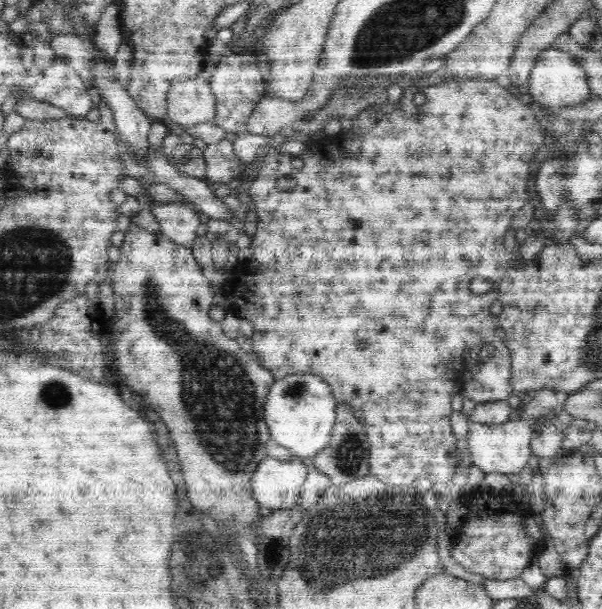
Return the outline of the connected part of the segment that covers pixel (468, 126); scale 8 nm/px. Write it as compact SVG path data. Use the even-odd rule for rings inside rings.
M473 78L473 79L463 79L463 80L461 80L461 79L453 79L453 80L449 80L449 81L447 81L447 82L443 82L443 83L441 83L441 84L437 84L437 85L436 85L436 86L427 86L427 87L421 87L421 88L418 88L418 87L415 87L415 88L410 88L410 89L407 89L407 90L406 90L406 91L405 91L405 93L404 93L404 95L403 95L403 97L402 97L402 98L401 98L401 99L400 99L400 100L399 100L399 103L397 103L397 104L399 104L399 105L400 105L400 108L399 108L399 109L398 109L398 110L396 110L396 111L394 111L394 112L392 112L392 113L389 113L389 114L388 114L388 113L384 113L384 112L382 112L382 111L381 111L381 110L376 110L376 109L375 109L375 108L374 108L374 106L373 106L373 107L369 107L369 108L367 108L367 109L365 109L365 110L364 110L364 111L363 111L363 112L362 112L362 113L361 113L361 114L359 114L359 115L357 115L357 117L356 117L356 119L355 119L355 120L353 120L353 121L352 121L352 125L353 125L353 127L351 127L351 131L349 131L349 133L343 133L343 143L339 143L339 155L337 155L337 165L335 165L335 161L333 161L333 159L331 159L331 157L327 157L327 155L325 155L325 153L321 153L321 151L319 151L319 147L315 147L315 144L319 144L319 140L318 140L318 139L312 139L312 140L311 140L311 141L309 141L309 142L307 142L307 150L306 150L306 151L304 151L304 152L303 152L303 153L302 153L302 154L301 154L301 155L300 155L300 156L298 156L298 157L293 157L293 156L291 156L291 155L289 155L289 154L283 154L283 153L281 153L281 152L280 152L280 150L279 150L279 149L276 149L276 148L274 148L274 147L273 147L273 148L267 148L267 149L266 149L266 150L265 150L265 152L264 152L264 153L263 153L263 154L262 154L262 155L261 155L261 156L260 156L260 161L261 161L261 163L259 163L259 165L260 165L260 174L259 174L259 175L257 175L257 177L255 177L255 180L254 180L254 181L253 181L253 182L252 182L252 183L251 183L251 184L250 184L250 185L249 185L249 188L248 188L248 191L247 191L247 192L248 192L248 194L249 194L249 196L250 196L250 198L251 198L251 199L252 199L252 200L253 200L253 203L254 203L254 204L255 204L255 209L256 209L256 219L257 219L257 223L258 223L258 231L257 231L257 232L256 232L256 233L255 233L255 234L254 234L254 237L253 237L253 238L251 238L251 239L252 239L252 241L251 241L251 243L252 243L252 244L251 244L251 249L252 249L252 252L253 252L253 254L252 254L252 258L251 258L251 260L249 260L249 261L247 261L247 262L241 262L241 263L239 263L239 262L237 262L237 263L234 263L234 262L233 262L233 263L232 263L232 264L231 264L231 265L230 265L230 266L229 266L229 267L228 267L228 269L227 269L227 270L225 270L225 271L224 271L224 272L225 272L225 281L224 281L224 285L223 285L223 288L222 288L222 289L221 289L221 290L222 290L222 292L223 292L223 295L225 295L225 297L227 297L227 298L228 298L228 299L229 299L229 301L230 301L230 307L231 307L231 309L230 309L230 311L229 311L229 313L233 313L233 314L235 314L235 315L237 315L237 316L239 316L239 317L240 317L240 319L244 319L244 318L245 318L245 319L247 319L247 320L248 320L248 321L250 321L250 322L251 322L251 323L252 323L252 324L253 324L253 327L254 327L254 333L253 333L253 335L252 335L252 337L251 337L251 349L250 349L250 350L251 350L251 351L252 351L252 352L253 352L253 353L254 353L254 354L255 354L255 355L256 355L256 356L257 356L257 360L259 360L259 364L261 364L261 366L263 366L263 367L265 367L265 368L266 368L266 369L267 369L267 370L268 370L268 371L269 371L269 372L270 372L270 373L271 373L271 374L272 374L272 375L273 375L273 376L274 376L274 380L277 380L277 379L283 379L283 377L289 377L289 375L291 375L291 376L293 376L293 375L301 375L301 373L307 373L307 374L308 374L308 375L319 375L319 376L320 376L320 377L321 377L321 378L322 378L322 379L325 379L325 381L327 381L327 385L329 385L329 388L331 388L331 390L333 390L333 396L335 396L335 400L337 400L337 403L339 403L339 402L341 402L341 403L343 403L343 404L347 404L347 406L349 406L349 408L351 408L351 410L353 410L353 413L354 413L354 414L355 414L355 417L356 417L356 418L357 418L357 420L359 420L359 422L361 422L361 424L363 424L363 427L364 427L364 429L367 429L367 435L369 435L369 441L368 441L368 442L369 442L369 443L371 443L371 447L373 447L373 449L371 449L371 451L373 451L373 453L371 453L371 455L370 455L370 459L371 459L371 471L370 471L370 474L371 474L371 475L377 475L377 477L379 477L379 479L381 479L381 481L383 481L383 483L387 483L387 485L409 485L409 483L413 483L413 481L417 481L417 479L423 479L423 477L425 477L425 479L429 479L429 481L433 481L433 483L435 483L435 481L437 481L437 473L439 473L439 483L445 483L445 481L449 481L449 479L451 479L451 477L453 477L453 473L455 473L455 471L456 471L456 469L457 469L457 465L458 465L458 456L456 456L456 455L455 455L455 451L457 451L457 448L455 448L455 442L456 442L456 441L457 441L457 440L458 440L458 439L457 439L457 438L456 438L456 437L455 437L455 436L454 436L454 435L453 435L453 428L451 428L451 424L450 424L450 417L451 417L451 414L452 414L452 413L453 413L453 412L454 412L454 411L453 411L453 409L452 409L452 405L451 405L451 401L452 401L452 399L453 399L453 396L454 396L454 395L455 395L455 394L459 394L459 393L460 393L460 390L459 390L459 389L458 389L458 390L457 390L457 391L455 391L455 387L453 387L453 383L455 383L455 377L457 377L457 373L459 373L459 361L461 361L461 359L463 359L463 351L465 351L465 349L475 349L475 347L479 347L479 345L481 345L481 341L482 341L482 342L483 342L483 345L488 345L488 344L492 344L492 345L493 345L493 344L495 344L495 343L497 343L497 341L498 341L498 342L499 342L499 343L501 343L501 341L506 341L506 339L505 339L505 331L503 331L503 328L501 328L501 324L500 324L500 323L499 323L499 318L498 318L498 317L497 317L497 316L493 316L493 315L492 315L492 314L491 314L491 311L490 311L490 309L491 309L491 305L493 305L493 303L495 303L495 299L498 299L498 288L497 288L497 287L496 287L496 285L497 285L497 284L498 284L498 283L499 283L499 282L500 282L500 281L501 281L501 280L502 280L502 279L503 279L503 277L504 277L504 275L505 275L505 273L506 273L506 271L507 271L507 270L508 270L508 269L509 269L509 267L510 267L510 266L511 266L511 263L512 263L512 260L511 260L511 258L510 258L510 255L509 255L509 252L510 252L510 250L509 250L509 249L506 249L506 248L505 248L505 247L503 247L503 242L504 242L504 239L503 239L503 235L505 235L505 231L507 231L507 229L509 229L509 227L510 227L510 225L509 225L509 221L511 221L511 220L512 220L512 219L513 219L513 216L514 216L514 215L515 215L515 211L519 211L519 209L521 209L521 207L523 207L523 205L525 205L525 204L526 204L526 203L527 203L527 202L528 202L528 201L529 201L529 200L530 200L530 198L529 198L529 192L526 192L526 191L527 191L527 179L529 179L529 174L531 174L531 171L530 171L530 163L531 163L531 161L532 161L532 160L533 160L533 158L534 158L534 156L535 156L535 153L536 153L536 152L537 152L537 151L538 151L538 149L539 149L539 147L541 147L541 144L542 144L542 143L543 143L543 140L544 140L544 137L545 137L545 133L544 133L544 131L542 131L542 129L541 129L541 127L540 127L540 120L537 120L537 117L535 117L535 115L534 115L534 113L533 113L533 111L532 111L532 110L531 110L531 109L530 109L530 107L529 107L529 105L528 105L528 104L527 104L527 102L526 102L526 101L525 101L525 99L523 99L523 98L521 98L521 97L515 97L515 95L514 95L514 94L511 94L511 93L510 93L510 91L509 91L509 88L507 88L507 87L506 87L506 86L505 86L505 85L504 85L504 83L503 83L503 82L502 82L502 81L501 81L501 80L498 80L498 79L496 79L496 80L487 80L487 79L477 79L477 78ZM417 93L421 93L421 94L423 94L423 95L425 95L425 103L423 103L423 105L416 105L416 104L415 104L415 103L414 103L414 101L413 101L413 98L414 98L414 97L415 97L415 95L417 95ZM279 177L291 177L291 179L295 179L295 181L297 181L297 184L296 184L296 186L295 186L295 187L294 187L294 188L293 188L293 189L292 189L292 190L288 190L288 191L283 191L283 190L279 190L279 188L277 188L277 186L276 186L276 181L277 181L277 179L279 179ZM339 209L345 209L345 217L343 217L343 215L339 215ZM333 245L335 245L335 247L339 247L339 253L335 253L335 251L333 251L333 249L335 249L335 247L333 247ZM475 277L483 277L483 279L486 279L486 280L487 280L487 281L491 281L491 283L495 283L495 286L494 286L494 288L493 288L493 289L492 289L492 290L491 290L491 291L489 291L489 292L487 292L487 293L484 293L484 294L481 294L481 295L475 295L475 294L473 294L473 293L472 293L472 292L471 292L471 289L470 289L470 288L469 288L469 285L471 285L471 280L472 280L472 279L475 279ZM361 339L365 339L365 341L367 341L367 349L359 349L359 347L357 347L357 343L359 343L359 341L361 341ZM427 389L439 389L439 391L433 391L433 393L435 393L435 397L433 397L433 401L429 401L429 403L433 403L433 405L429 405L429 409L427 409L427 405L425 405L425 403L427 403L427 401L423 401L423 399L421 399L421 397L423 397L423 395L425 395L425 391L427 391Z

